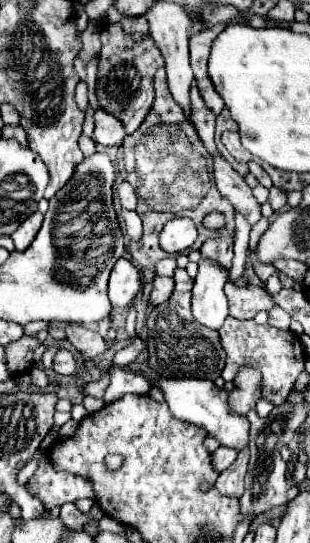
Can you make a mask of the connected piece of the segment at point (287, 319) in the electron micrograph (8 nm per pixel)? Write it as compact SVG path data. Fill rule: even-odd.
M275 306L268 312L268 324L276 328L289 331L291 320L291 316L279 306Z

